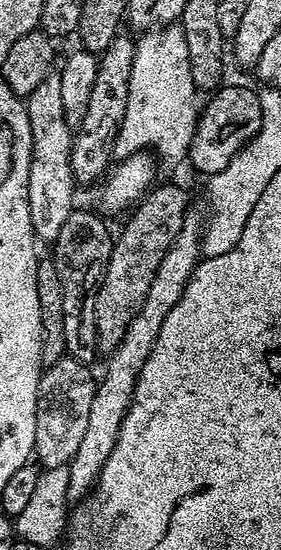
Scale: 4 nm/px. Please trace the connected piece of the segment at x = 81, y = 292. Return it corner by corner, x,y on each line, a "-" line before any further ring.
74,210
67,218
67,222
63,222
63,230
59,230
56,240
51,244
51,248
53,248
51,259
57,268
59,282
63,286
65,350
73,359
87,365
92,365
93,359
99,356
93,303
114,242
111,232
109,236
104,222
100,220
102,217
97,216
91,212

